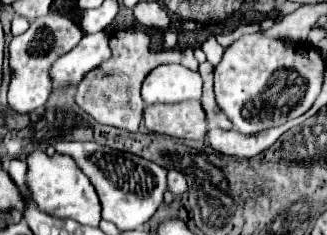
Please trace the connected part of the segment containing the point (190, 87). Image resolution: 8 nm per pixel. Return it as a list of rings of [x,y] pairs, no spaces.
[[[163,64],[147,74],[141,98],[149,104],[169,104],[201,98],[201,76],[179,64]]]

